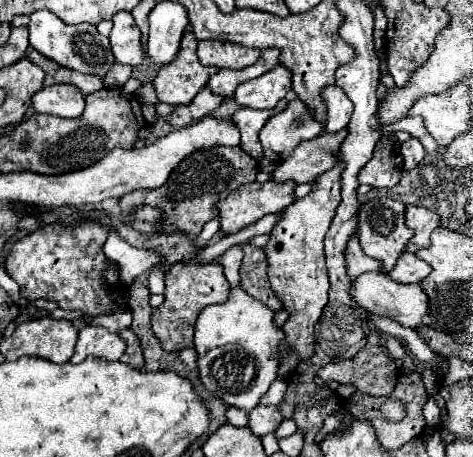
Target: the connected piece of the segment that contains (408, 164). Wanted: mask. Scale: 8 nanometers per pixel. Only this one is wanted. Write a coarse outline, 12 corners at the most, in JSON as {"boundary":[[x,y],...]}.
{"boundary":[[417,138],[401,144],[403,170],[417,168],[425,150]]}

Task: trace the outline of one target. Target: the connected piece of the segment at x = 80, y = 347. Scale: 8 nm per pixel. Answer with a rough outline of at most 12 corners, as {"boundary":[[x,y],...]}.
{"boundary":[[85,326],[71,362],[119,360],[125,342],[101,326]]}

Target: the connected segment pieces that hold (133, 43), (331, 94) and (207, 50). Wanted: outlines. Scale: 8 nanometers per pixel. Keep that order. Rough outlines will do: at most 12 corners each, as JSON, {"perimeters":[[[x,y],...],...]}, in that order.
{"perimeters":[[[129,12],[113,18],[115,62],[139,66],[139,28]],[[325,87],[325,129],[339,132],[349,124],[353,104],[345,90]],[[201,40],[203,66],[247,68],[261,50],[223,40]]]}

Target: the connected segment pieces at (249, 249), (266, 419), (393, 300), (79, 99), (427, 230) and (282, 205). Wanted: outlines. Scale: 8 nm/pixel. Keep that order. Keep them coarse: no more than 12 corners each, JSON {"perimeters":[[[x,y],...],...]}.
{"perimeters":[[[243,246],[241,288],[255,300],[281,310],[269,288],[261,248]],[[255,406],[247,426],[255,436],[275,432],[281,424],[277,406]],[[381,272],[351,284],[359,306],[373,316],[419,328],[427,294]],[[67,84],[47,86],[31,98],[35,112],[77,118],[83,94]],[[407,206],[405,224],[413,228],[407,252],[429,246],[439,216],[423,206]],[[249,182],[219,202],[225,234],[283,212],[293,182]]]}

